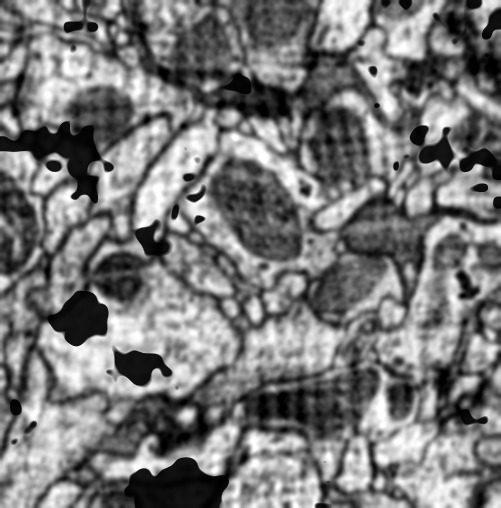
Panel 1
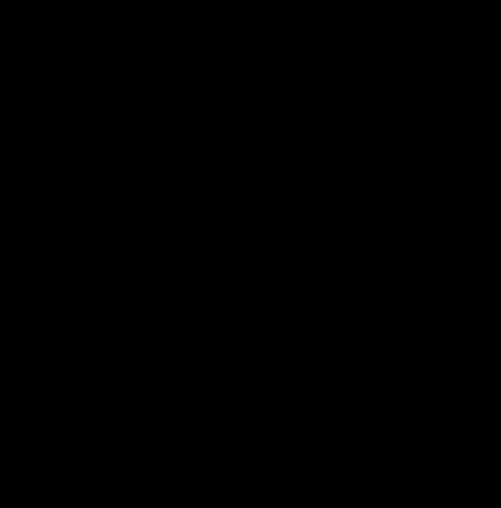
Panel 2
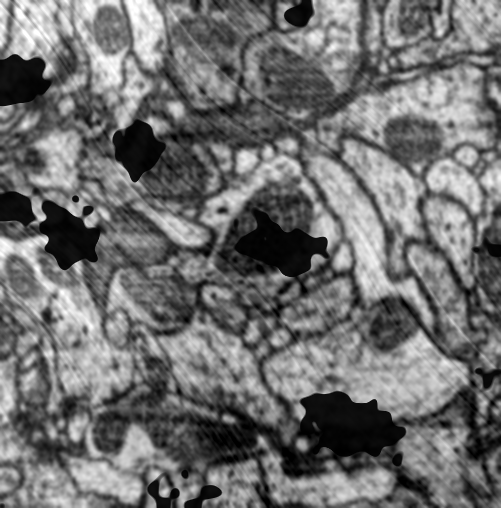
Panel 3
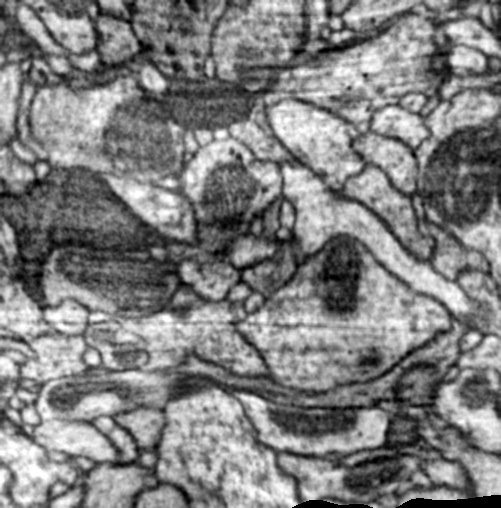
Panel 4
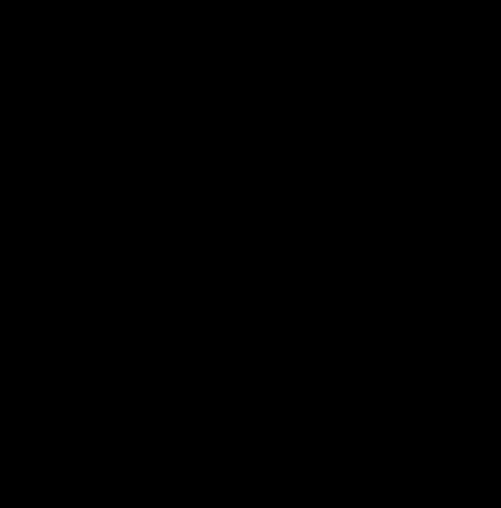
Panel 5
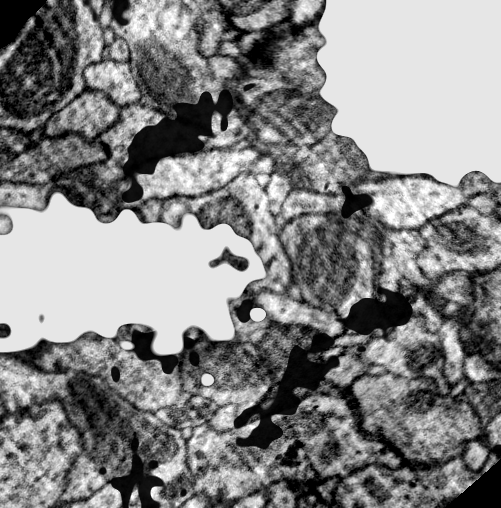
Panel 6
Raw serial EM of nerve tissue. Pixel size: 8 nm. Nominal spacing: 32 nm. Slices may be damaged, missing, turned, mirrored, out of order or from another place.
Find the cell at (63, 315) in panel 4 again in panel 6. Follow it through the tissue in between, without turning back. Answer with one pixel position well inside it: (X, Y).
(224, 420)

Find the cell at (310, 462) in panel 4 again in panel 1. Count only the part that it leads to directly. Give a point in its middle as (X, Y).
(119, 507)

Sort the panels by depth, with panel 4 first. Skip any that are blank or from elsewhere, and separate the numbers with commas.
4, 3, 1, 6

